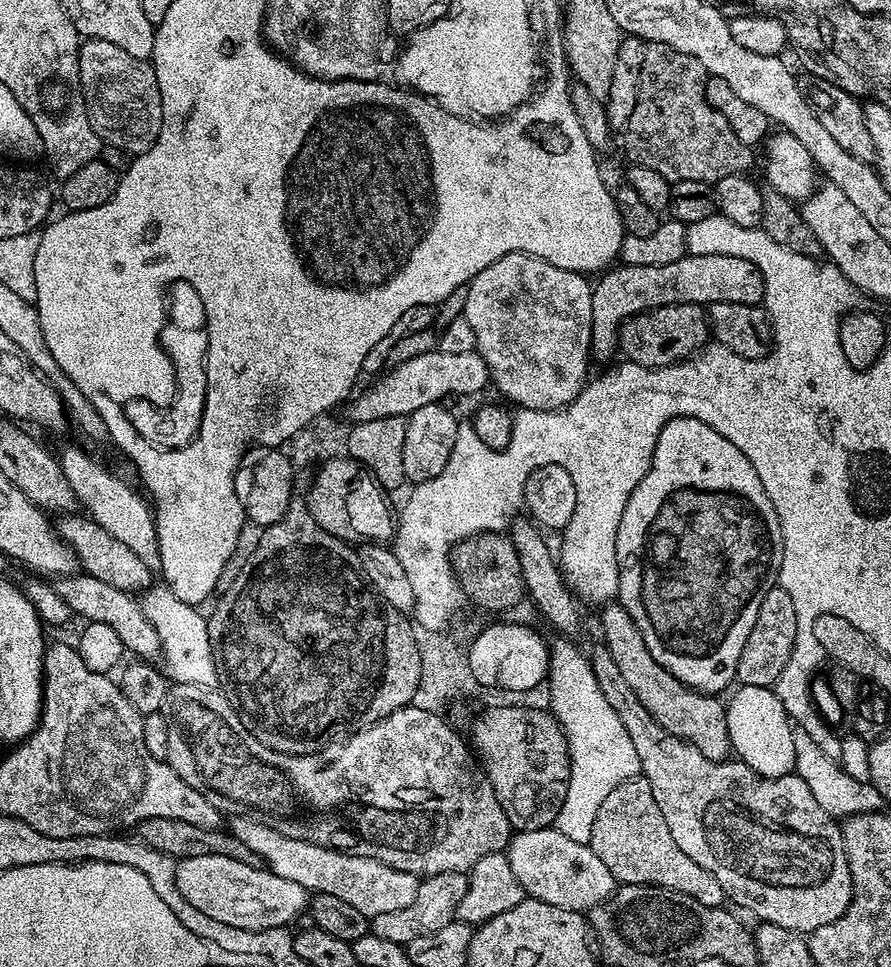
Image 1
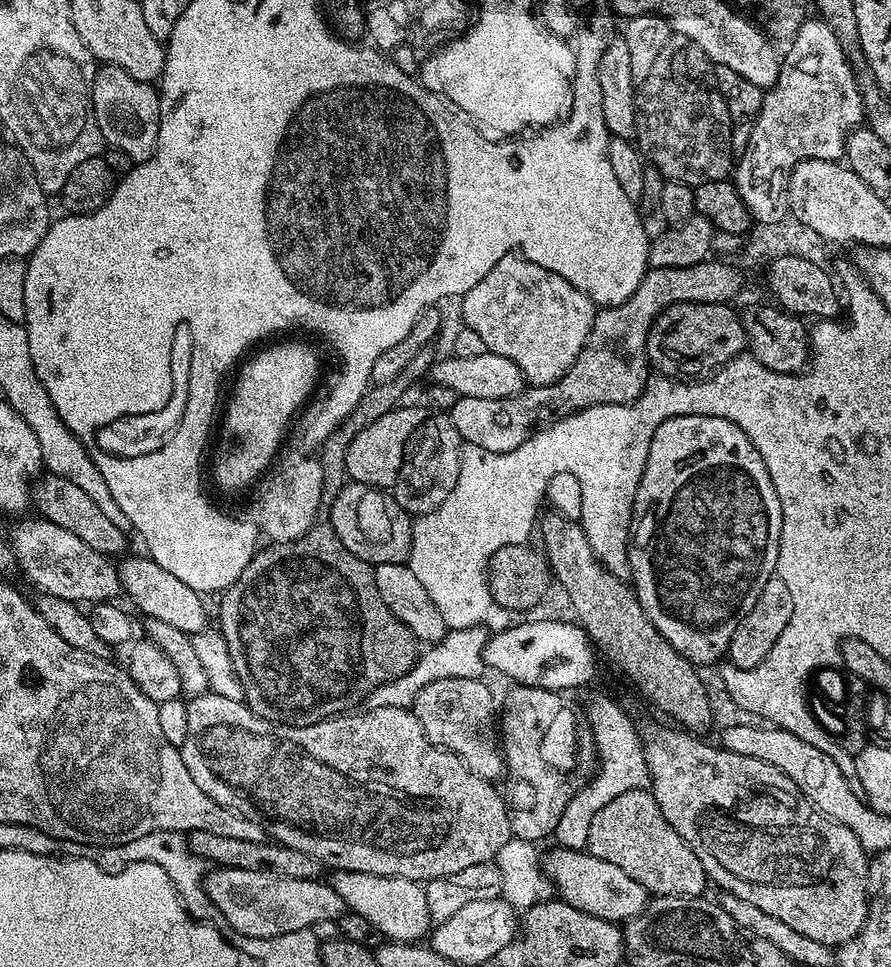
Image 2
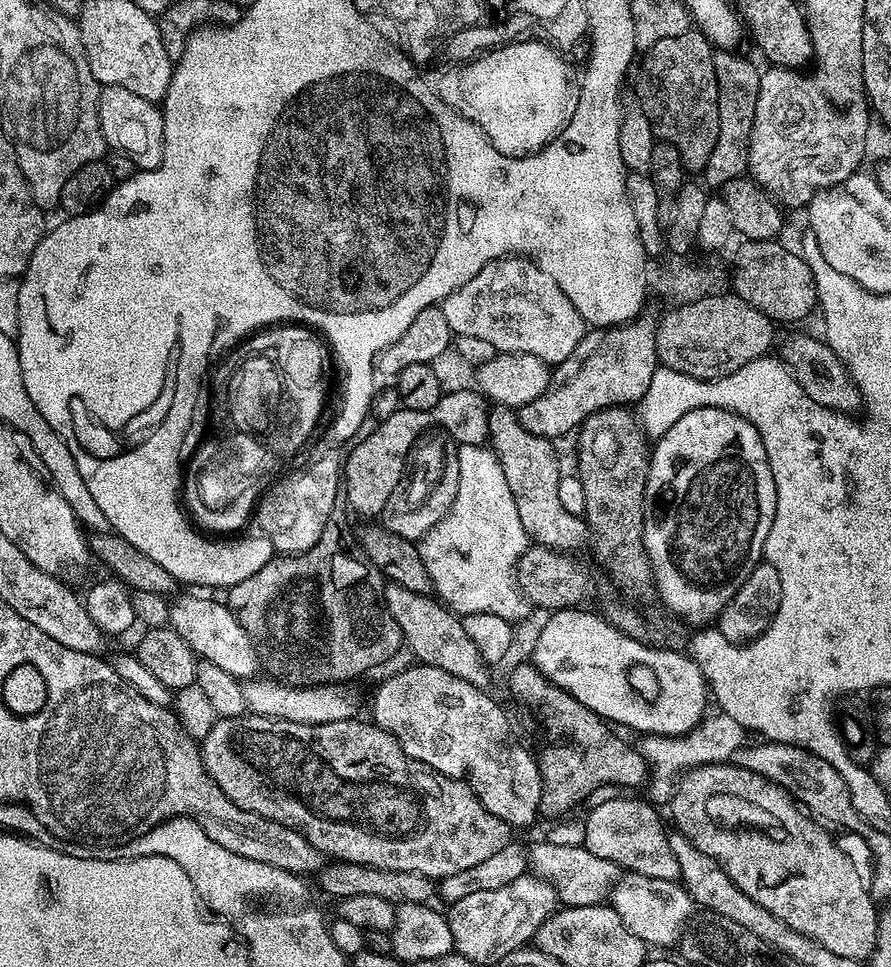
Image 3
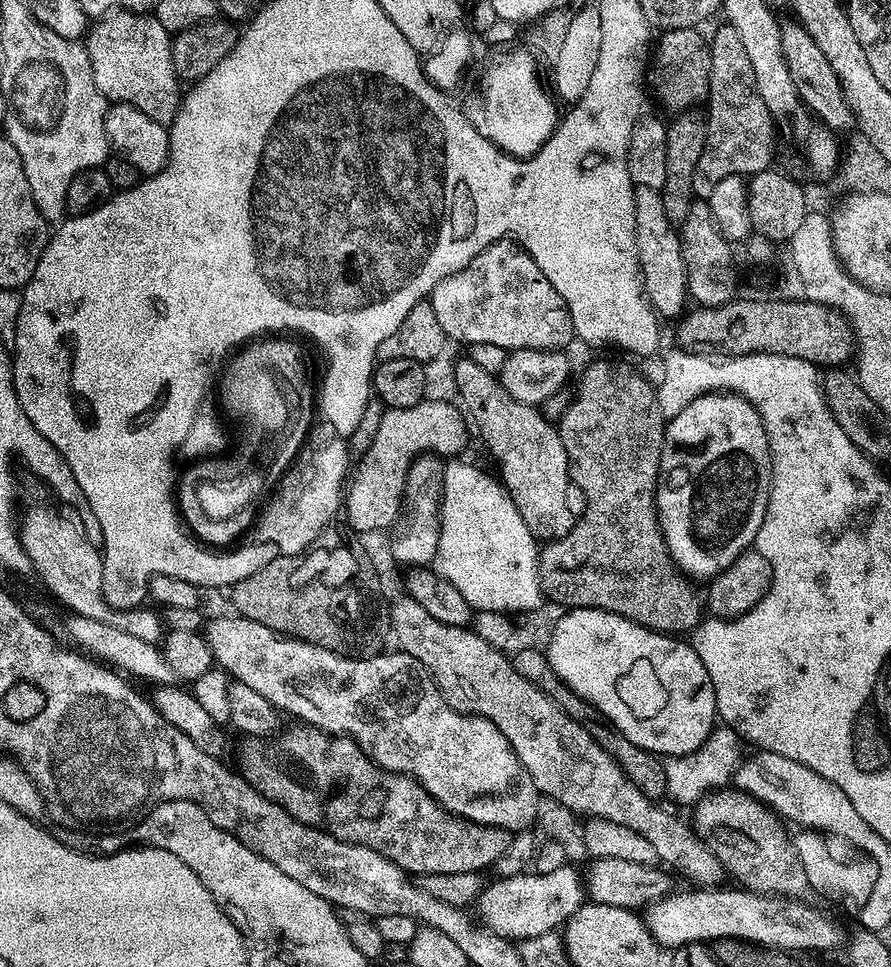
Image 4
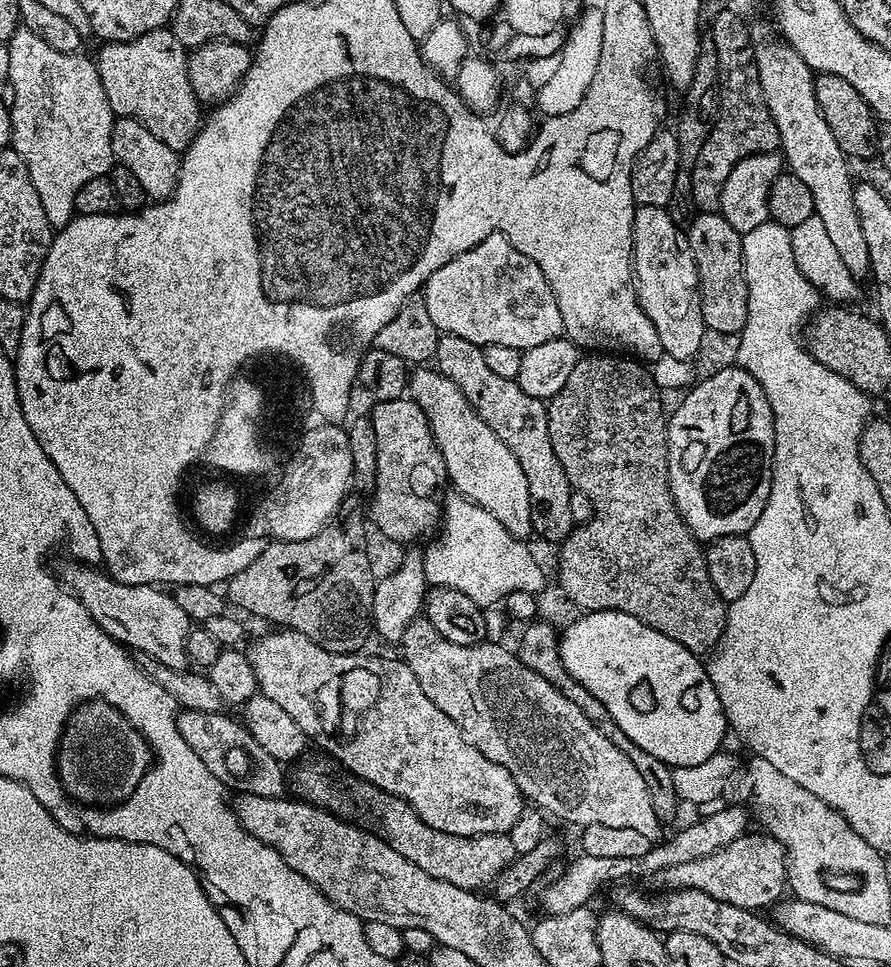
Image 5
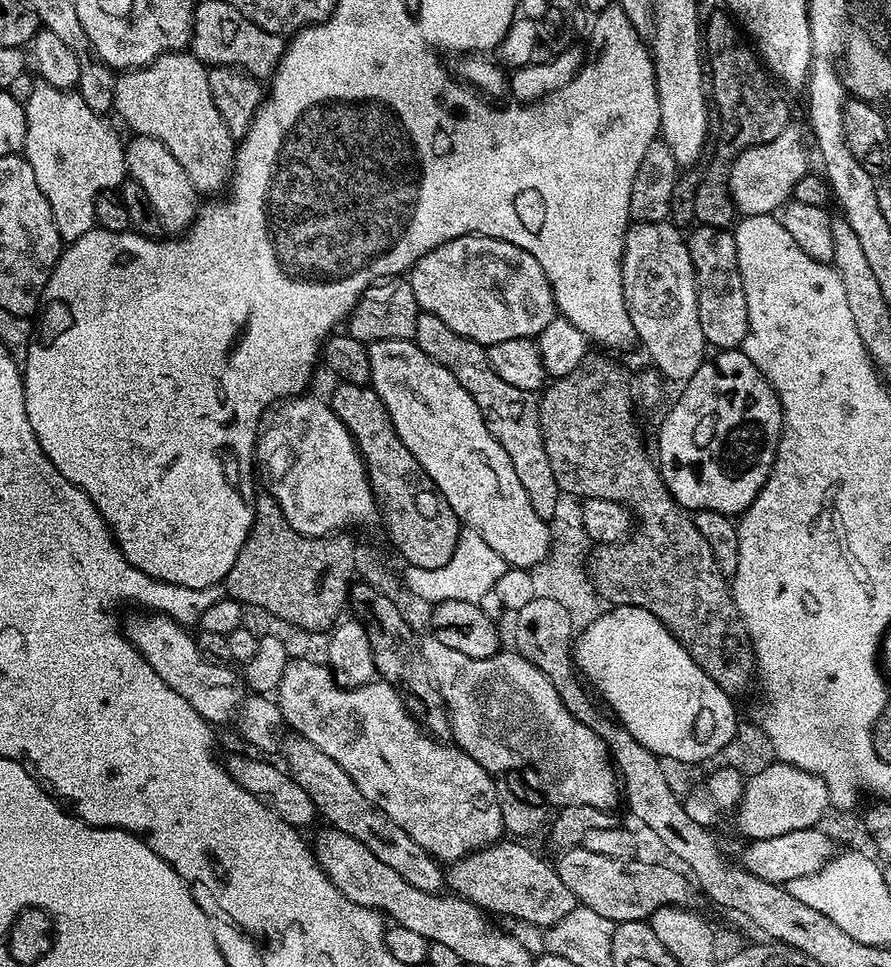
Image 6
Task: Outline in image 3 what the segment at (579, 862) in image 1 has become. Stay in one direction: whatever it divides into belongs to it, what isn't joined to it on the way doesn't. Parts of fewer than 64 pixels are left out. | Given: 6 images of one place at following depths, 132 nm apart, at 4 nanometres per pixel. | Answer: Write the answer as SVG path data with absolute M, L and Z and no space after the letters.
M624 872L612 886L610 906L622 918L626 930L645 946L672 944L679 941L693 915L694 905L683 883L662 878L650 878L637 872Z

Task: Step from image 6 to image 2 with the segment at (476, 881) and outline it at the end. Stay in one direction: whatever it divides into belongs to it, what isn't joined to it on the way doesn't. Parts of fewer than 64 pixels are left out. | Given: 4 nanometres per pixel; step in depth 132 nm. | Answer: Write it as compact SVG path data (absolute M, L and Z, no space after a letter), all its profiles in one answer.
M211 690L200 696L193 696L187 701L188 729L185 742L179 745L182 762L186 762L186 770L190 770L190 778L198 782L202 794L214 798L223 808L232 808L248 820L258 820L264 825L267 835L277 844L285 844L294 850L302 850L302 854L310 854L321 866L341 872L361 872L362 874L378 874L379 876L397 876L427 882L437 880L450 874L458 874L458 870L466 870L466 866L478 866L495 861L498 850L513 839L510 818L508 817L508 801L501 789L493 781L474 774L460 761L460 757L447 752L444 748L432 744L430 738L422 730L415 711L407 708L368 708L355 714L341 714L330 720L323 720L310 726L290 726L275 724L255 716L243 700L222 698Z

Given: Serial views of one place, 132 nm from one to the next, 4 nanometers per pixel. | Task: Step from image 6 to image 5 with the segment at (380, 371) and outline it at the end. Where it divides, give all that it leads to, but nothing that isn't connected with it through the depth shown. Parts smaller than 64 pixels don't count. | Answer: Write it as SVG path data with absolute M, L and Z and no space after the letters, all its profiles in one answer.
M420 366L408 377L407 395L416 401L430 422L451 487L482 506L482 510L494 514L494 518L498 518L512 536L531 537L530 486L526 482L526 474L522 474L522 466L518 466L518 458L514 458L506 442L502 442L502 438L498 438L482 418L478 418L456 383L435 367Z

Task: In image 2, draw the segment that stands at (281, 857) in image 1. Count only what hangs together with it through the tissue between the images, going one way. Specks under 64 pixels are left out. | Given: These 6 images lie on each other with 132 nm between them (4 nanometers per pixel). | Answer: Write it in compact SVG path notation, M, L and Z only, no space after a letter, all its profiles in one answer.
M339 870L333 871L331 875L332 888L342 894L345 907L362 914L362 918L367 918L373 926L378 926L380 933L388 940L405 940L408 944L414 944L429 935L433 923L430 910L426 906L426 894L421 881Z

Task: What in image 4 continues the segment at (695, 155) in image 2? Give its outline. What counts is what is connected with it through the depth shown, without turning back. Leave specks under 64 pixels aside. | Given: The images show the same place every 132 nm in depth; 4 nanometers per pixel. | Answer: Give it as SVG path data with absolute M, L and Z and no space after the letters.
M676 28L664 32L657 39L653 56L649 63L648 84L652 93L656 94L659 102L666 108L690 110L692 106L707 99L710 78L709 41L696 28Z

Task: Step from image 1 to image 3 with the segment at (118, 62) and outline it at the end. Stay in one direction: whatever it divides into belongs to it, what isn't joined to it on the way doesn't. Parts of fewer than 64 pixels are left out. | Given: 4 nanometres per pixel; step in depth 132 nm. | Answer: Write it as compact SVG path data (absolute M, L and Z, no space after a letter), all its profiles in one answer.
M126 86L101 87L98 118L104 143L111 151L126 154L142 172L153 172L164 157L164 114L159 103L126 90Z

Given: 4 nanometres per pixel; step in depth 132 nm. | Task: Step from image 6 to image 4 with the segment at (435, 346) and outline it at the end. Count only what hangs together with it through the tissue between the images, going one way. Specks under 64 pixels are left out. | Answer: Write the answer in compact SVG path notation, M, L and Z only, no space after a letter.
M461 358L456 364L456 388L464 399L463 411L475 427L476 424L480 427L480 440L492 451L492 456L500 467L498 479L508 492L511 507L518 514L522 514L522 522L526 522L537 541L551 542L566 538L566 534L570 534L570 530L576 524L577 517L570 514L566 503L566 486L570 482L570 477L566 446L562 446L559 427L545 416L537 405L510 398L510 394L506 394L506 390L500 385L499 375L482 370L482 366L476 365L470 359Z

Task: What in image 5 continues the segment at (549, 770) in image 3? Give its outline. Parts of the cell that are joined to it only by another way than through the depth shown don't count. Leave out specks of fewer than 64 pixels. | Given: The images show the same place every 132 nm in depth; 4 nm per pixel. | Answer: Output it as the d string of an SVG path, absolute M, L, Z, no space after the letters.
M537 619L525 628L528 629L521 634L520 645L515 645L514 648L521 662L530 670L534 670L534 674L542 674L542 678L546 678L546 682L550 682L550 686L554 686L559 692L566 694L566 698L570 698L570 702L574 702L574 706L578 706L582 710L582 714L586 714L586 718L590 718L590 722L594 722L594 726L598 726L598 730L602 730L602 734L606 734L606 738L610 738L610 742L614 742L614 746L618 746L618 750L622 750L622 754L626 754L630 758L630 762L634 762L638 774L642 774L642 779L646 782L646 790L650 793L654 814L658 814L660 821L668 822L668 820L674 819L678 799L674 790L670 765L654 758L654 754L646 754L646 750L642 750L642 746L634 746L634 742L630 742L630 738L626 738L626 734L622 734L622 730L618 730L618 722L614 722L614 718L610 718L610 710L606 710L606 706L602 706L602 702L598 702L598 698L594 698L594 694L590 694L590 690L586 690L586 686L582 686L582 682L574 682L574 678L570 678L566 666L562 666L560 637L555 625Z

